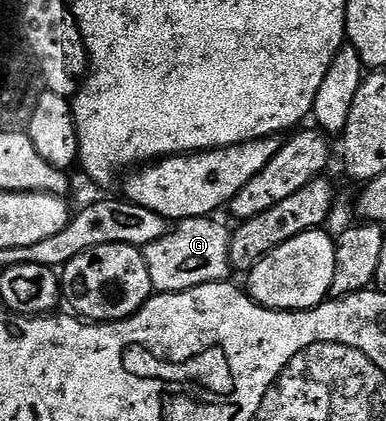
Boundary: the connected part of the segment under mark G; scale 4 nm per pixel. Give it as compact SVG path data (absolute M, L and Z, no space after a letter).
M213 217L185 218L173 228L167 229L166 235L160 240L149 242L144 247L144 255L148 266L148 276L152 280L155 291L163 294L175 294L188 288L196 288L205 282L224 282L231 277L230 236L231 231L225 230Z

